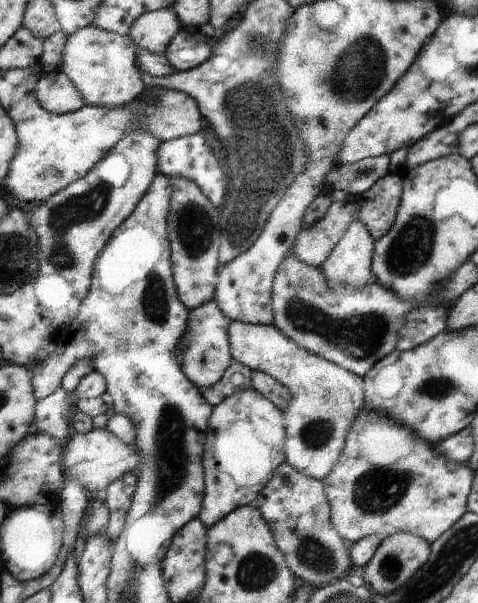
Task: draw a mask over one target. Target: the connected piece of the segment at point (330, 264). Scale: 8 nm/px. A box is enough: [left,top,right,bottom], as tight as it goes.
[324,219,376,290]

